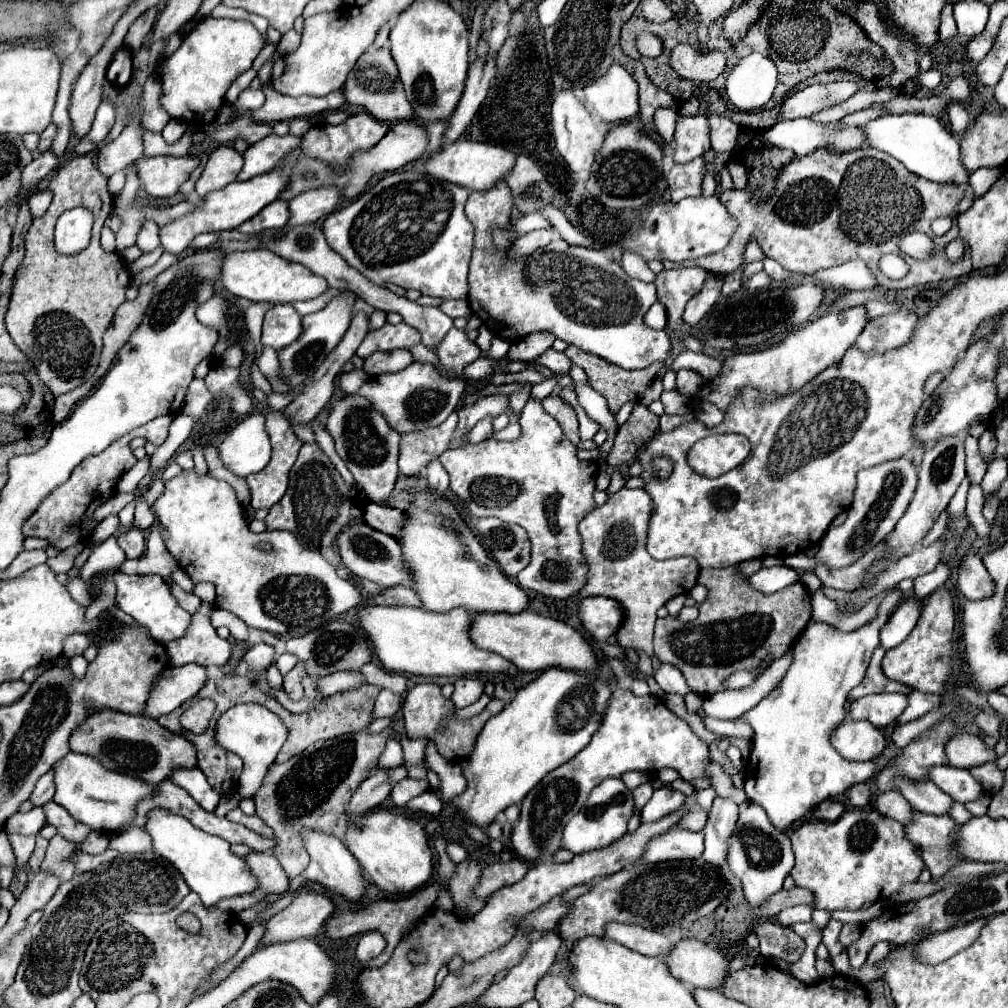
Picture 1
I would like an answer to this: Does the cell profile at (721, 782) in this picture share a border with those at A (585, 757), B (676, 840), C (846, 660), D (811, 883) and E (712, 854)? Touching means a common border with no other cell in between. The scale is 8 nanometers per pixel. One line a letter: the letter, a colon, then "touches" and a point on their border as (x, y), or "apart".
A: touches (707, 770)
B: apart
C: touches (745, 793)
D: apart
E: touches (729, 797)

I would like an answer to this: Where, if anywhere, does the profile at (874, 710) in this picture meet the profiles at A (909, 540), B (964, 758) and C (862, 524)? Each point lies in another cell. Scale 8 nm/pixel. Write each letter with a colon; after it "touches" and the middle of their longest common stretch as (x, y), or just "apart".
A: apart
B: apart
C: apart

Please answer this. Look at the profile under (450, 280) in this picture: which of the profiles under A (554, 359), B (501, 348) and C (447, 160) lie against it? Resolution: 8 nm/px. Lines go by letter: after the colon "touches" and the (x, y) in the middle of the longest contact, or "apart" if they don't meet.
A: apart
B: apart
C: touches (446, 181)

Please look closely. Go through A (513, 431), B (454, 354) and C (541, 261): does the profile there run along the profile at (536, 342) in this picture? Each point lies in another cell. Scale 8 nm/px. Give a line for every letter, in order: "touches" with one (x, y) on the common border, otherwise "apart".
A: apart
B: apart
C: touches (535, 332)

